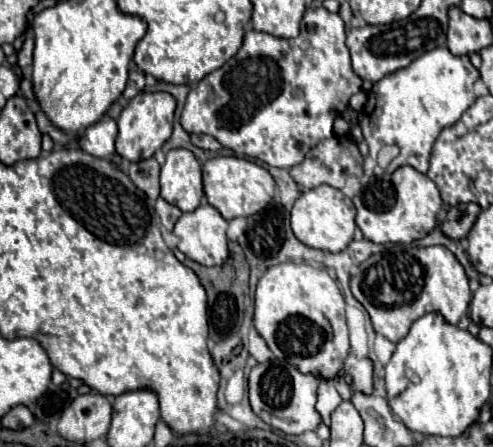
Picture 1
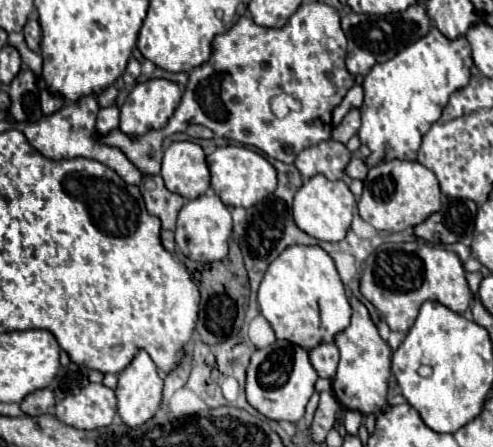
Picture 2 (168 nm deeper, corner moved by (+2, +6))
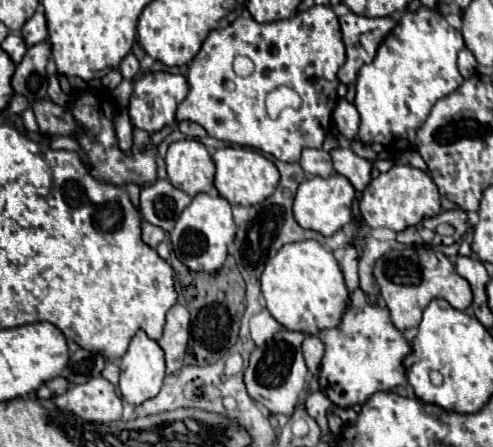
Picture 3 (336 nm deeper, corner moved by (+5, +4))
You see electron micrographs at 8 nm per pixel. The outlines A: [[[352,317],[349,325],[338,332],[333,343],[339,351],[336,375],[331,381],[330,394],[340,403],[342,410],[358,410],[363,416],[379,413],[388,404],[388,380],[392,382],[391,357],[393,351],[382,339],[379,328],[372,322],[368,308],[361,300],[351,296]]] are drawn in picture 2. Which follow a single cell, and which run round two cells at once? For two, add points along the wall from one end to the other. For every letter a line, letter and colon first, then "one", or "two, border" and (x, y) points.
A: one

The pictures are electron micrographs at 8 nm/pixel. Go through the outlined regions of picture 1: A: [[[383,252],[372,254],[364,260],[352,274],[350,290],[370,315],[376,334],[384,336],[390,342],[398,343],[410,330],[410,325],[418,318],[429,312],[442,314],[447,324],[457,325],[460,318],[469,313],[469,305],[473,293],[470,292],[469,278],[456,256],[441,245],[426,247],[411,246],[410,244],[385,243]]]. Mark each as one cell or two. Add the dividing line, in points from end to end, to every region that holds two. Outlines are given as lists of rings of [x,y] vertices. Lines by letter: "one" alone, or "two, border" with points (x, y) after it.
A: one

